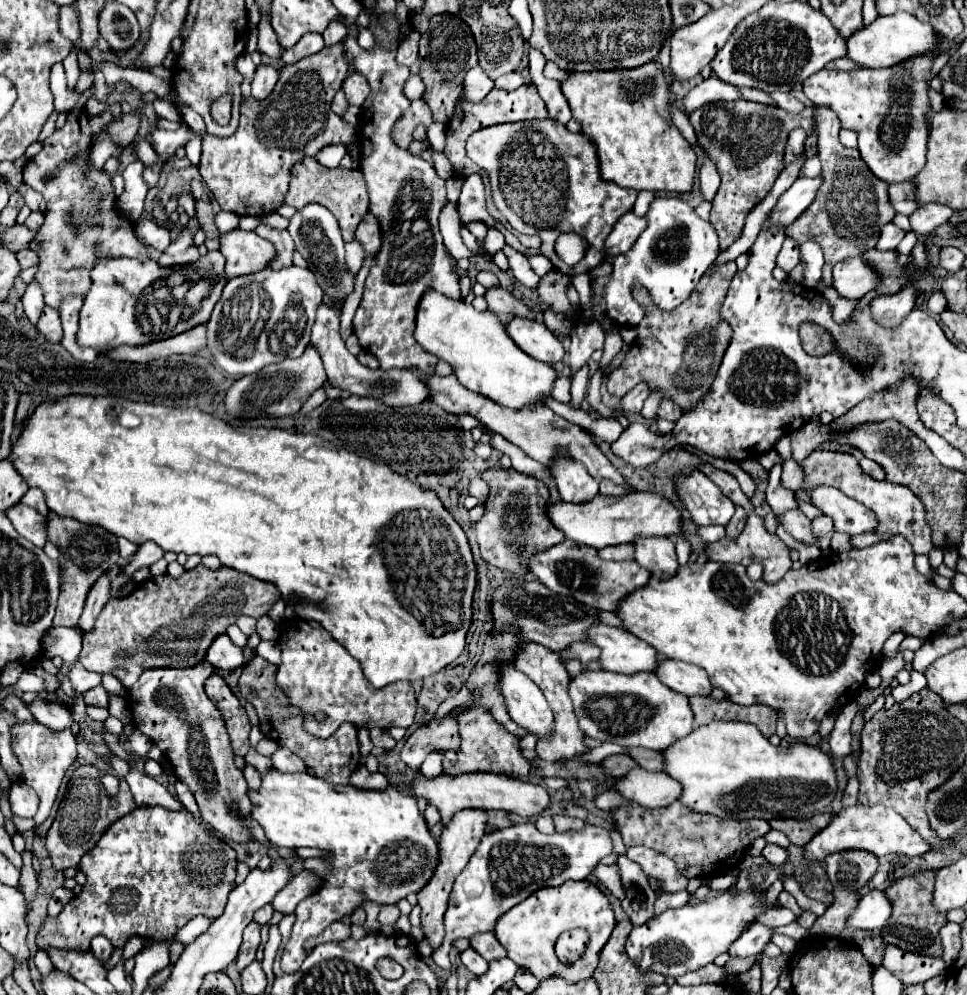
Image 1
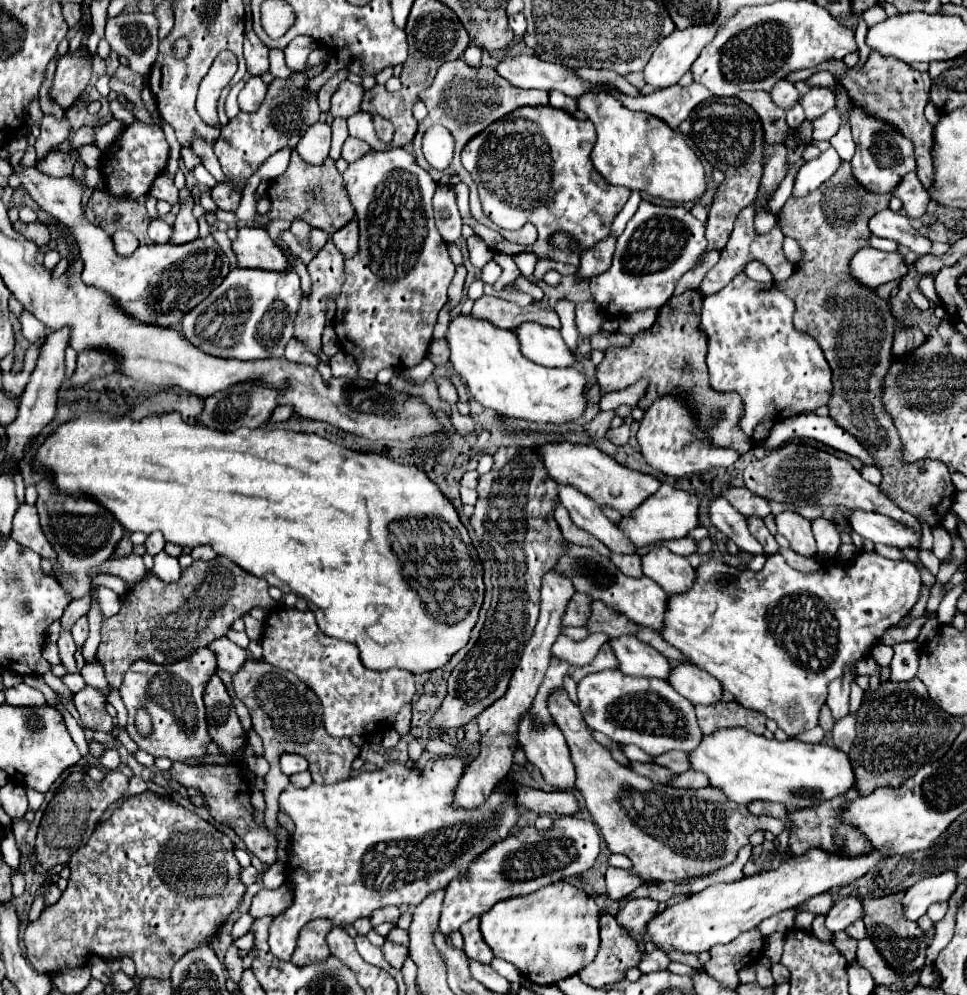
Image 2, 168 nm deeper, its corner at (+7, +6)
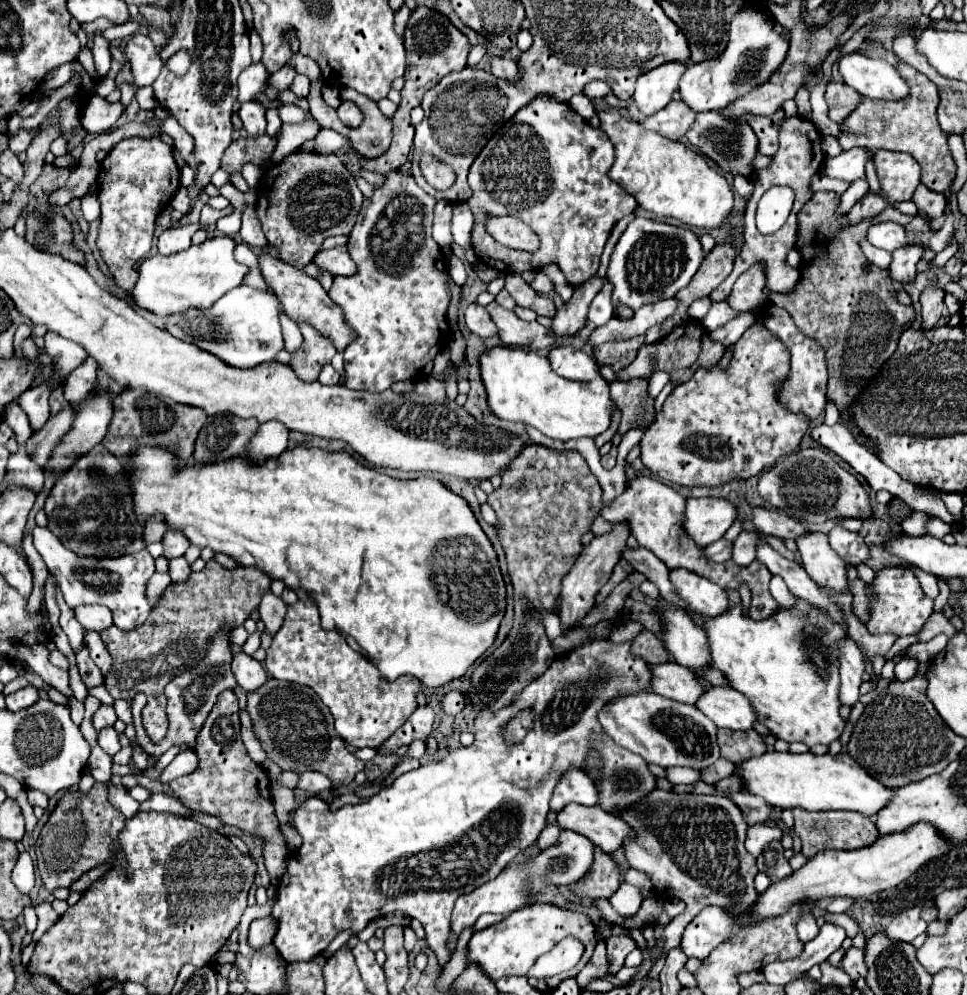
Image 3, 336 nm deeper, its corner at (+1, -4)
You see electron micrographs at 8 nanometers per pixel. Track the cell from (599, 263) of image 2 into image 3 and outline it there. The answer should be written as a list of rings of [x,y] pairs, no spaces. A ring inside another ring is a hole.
[[[590,277],[586,283],[574,289],[574,295],[564,303],[552,319],[552,329],[556,335],[576,335],[586,325],[586,311],[594,295],[602,289],[604,277]]]

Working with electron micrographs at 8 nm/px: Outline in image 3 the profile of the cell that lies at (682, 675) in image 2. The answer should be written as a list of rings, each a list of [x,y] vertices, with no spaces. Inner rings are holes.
[[[706,687],[696,707],[724,729],[752,729],[756,715],[750,701],[732,687]]]

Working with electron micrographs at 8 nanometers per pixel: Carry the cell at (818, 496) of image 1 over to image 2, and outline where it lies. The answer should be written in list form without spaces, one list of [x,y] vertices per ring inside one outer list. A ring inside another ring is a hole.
[[[850,511],[850,525],[854,531],[874,543],[882,543],[896,549],[916,549],[920,551],[922,535],[918,535],[912,527],[902,525],[900,521],[892,521],[892,517],[884,517],[880,513],[864,513]]]

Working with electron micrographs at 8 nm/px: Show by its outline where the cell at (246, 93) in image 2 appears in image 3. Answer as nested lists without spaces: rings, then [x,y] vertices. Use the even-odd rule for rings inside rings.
[[[250,99],[250,101],[242,103],[238,115],[240,115],[240,121],[248,135],[266,133],[266,105],[264,103]]]

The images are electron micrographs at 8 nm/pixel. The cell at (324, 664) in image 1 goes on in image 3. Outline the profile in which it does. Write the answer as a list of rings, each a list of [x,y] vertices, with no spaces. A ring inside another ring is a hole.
[[[312,599],[288,605],[286,619],[266,651],[264,665],[274,679],[312,687],[334,715],[336,733],[344,739],[344,743],[358,749],[378,749],[418,707],[416,697],[420,691],[420,681],[412,675],[402,675],[396,681],[386,683],[364,655],[348,647],[342,635],[320,627],[318,607]]]

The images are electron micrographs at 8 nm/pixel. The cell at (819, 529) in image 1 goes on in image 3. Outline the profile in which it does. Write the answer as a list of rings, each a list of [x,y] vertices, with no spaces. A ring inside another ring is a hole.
[[[834,527],[828,533],[828,539],[830,539],[830,547],[840,555],[844,563],[856,567],[868,559],[868,547],[860,533],[852,533],[842,527]]]

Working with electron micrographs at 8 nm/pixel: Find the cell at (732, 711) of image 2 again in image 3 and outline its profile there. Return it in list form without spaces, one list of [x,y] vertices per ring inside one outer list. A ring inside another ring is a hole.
[[[718,729],[718,745],[720,755],[724,759],[730,759],[732,763],[738,763],[738,759],[746,759],[750,755],[760,755],[766,751],[764,737],[754,729],[748,731]]]

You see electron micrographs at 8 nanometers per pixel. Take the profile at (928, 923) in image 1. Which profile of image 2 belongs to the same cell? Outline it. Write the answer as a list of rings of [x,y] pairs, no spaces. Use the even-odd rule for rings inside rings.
[[[904,893],[886,895],[886,897],[880,897],[880,899],[866,897],[862,901],[862,905],[864,905],[862,921],[866,925],[868,937],[876,945],[878,953],[884,957],[884,961],[888,961],[888,967],[896,969],[896,973],[900,973],[900,977],[910,977],[912,973],[918,973],[924,967],[928,943],[926,943],[924,931],[918,929],[918,923],[904,919],[904,915],[900,911],[902,909],[902,895]]]

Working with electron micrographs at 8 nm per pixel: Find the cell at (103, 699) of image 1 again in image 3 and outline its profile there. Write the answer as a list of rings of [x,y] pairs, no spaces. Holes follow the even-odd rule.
[[[100,705],[100,709],[94,713],[94,729],[96,733],[100,733],[102,729],[112,727],[116,721],[116,713],[112,705]]]

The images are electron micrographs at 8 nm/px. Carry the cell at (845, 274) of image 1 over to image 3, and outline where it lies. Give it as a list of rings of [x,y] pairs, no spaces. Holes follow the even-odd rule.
[[[918,243],[898,249],[892,253],[892,263],[888,267],[888,275],[892,281],[908,285],[916,279],[916,263],[922,259],[922,247]]]

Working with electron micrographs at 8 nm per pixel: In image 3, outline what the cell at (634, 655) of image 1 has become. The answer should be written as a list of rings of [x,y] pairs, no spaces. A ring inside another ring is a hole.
[[[668,661],[660,665],[650,665],[650,673],[652,673],[650,687],[654,693],[662,697],[694,705],[698,701],[698,695],[702,695],[704,691],[698,679],[678,663]]]

